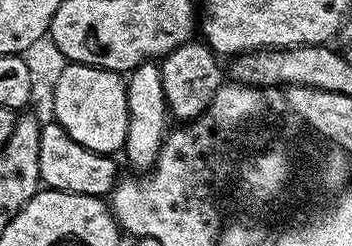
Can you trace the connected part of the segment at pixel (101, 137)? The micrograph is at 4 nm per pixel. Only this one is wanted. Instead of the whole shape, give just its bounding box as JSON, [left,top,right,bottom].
[54,63,127,155]

